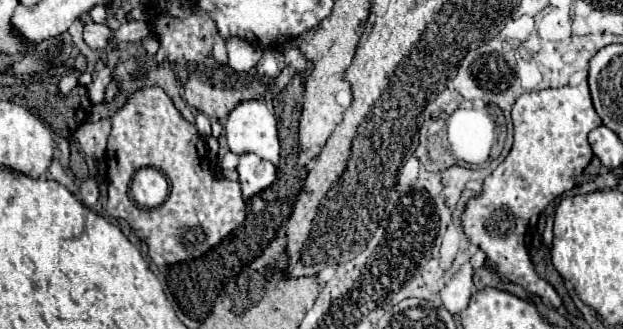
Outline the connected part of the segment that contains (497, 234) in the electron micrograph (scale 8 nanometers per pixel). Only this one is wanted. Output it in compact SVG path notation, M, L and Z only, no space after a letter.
M587 81L577 87L543 89L523 93L511 111L513 119L513 149L503 163L485 179L483 193L469 201L463 213L463 229L473 245L479 245L491 265L513 283L539 295L553 307L563 301L557 291L539 279L529 259L529 245L541 211L559 195L575 187L577 175L593 159L587 135L597 129L601 117L597 115Z

